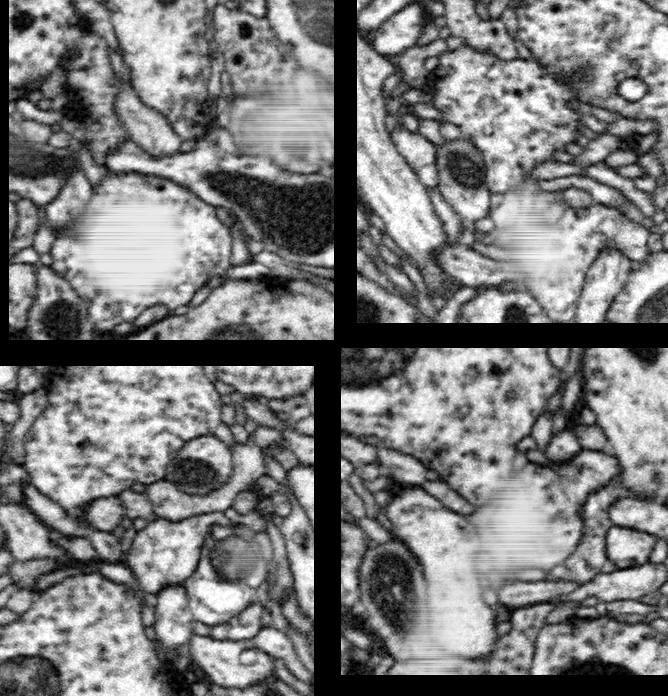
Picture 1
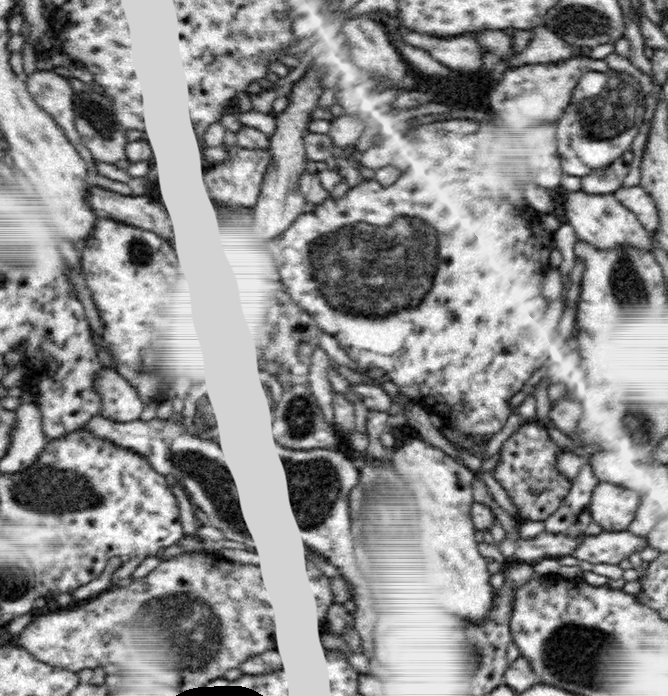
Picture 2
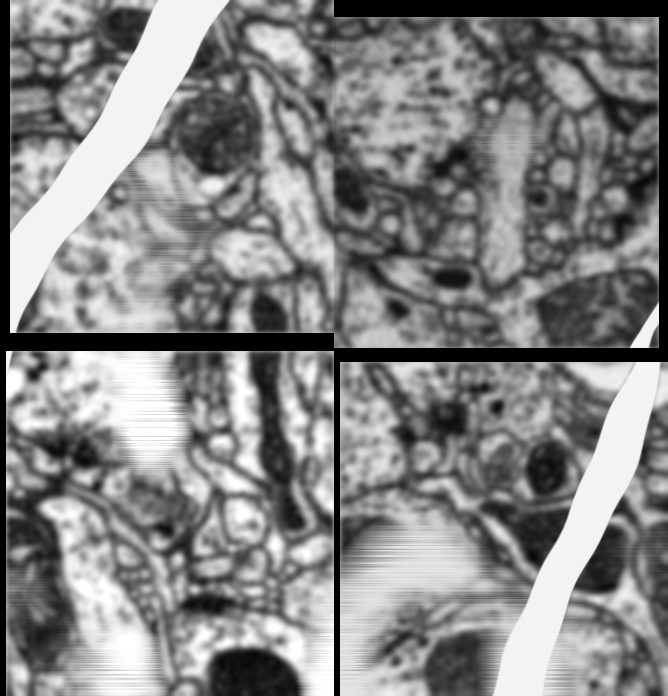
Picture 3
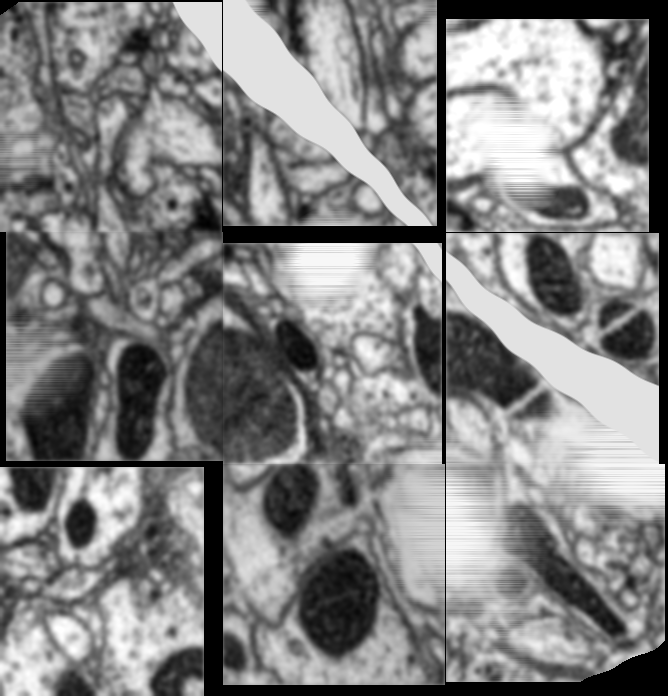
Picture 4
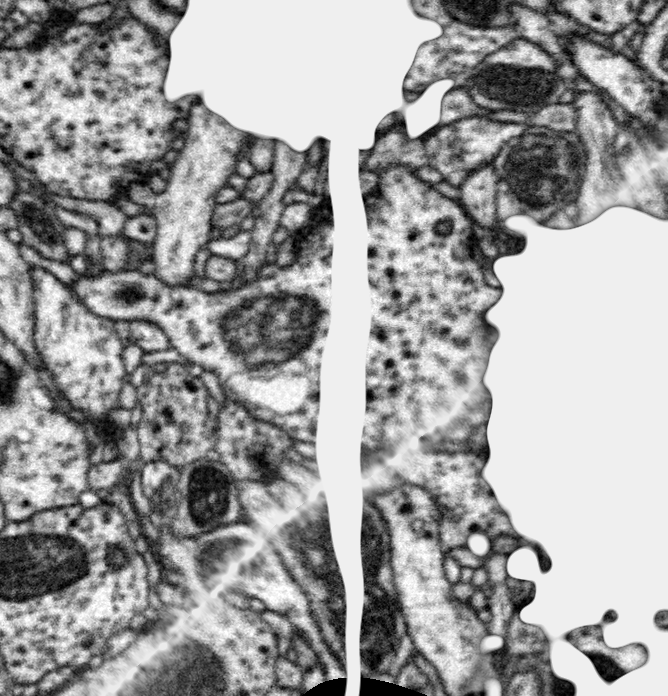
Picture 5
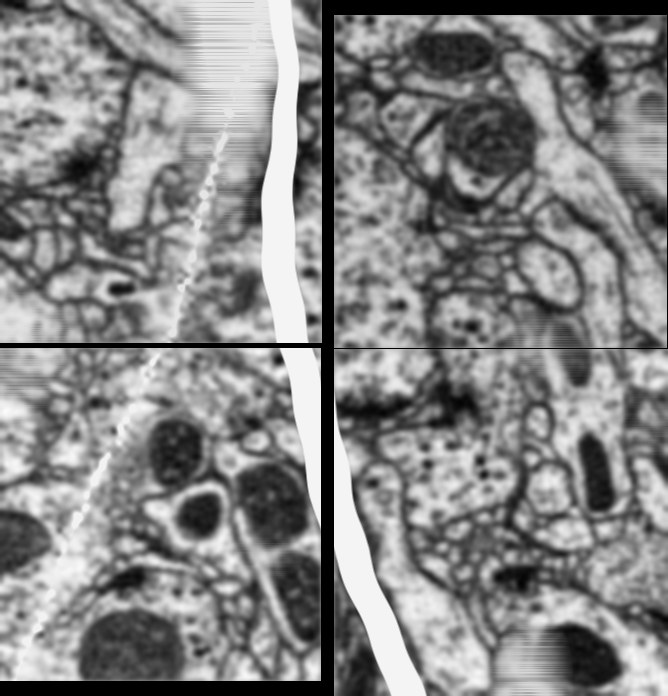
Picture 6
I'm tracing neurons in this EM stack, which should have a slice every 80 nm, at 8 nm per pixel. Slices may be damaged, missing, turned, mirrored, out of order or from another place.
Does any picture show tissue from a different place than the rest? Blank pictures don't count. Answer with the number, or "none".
4

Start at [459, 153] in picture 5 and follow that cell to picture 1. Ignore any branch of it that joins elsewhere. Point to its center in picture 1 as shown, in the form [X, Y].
[166, 554]

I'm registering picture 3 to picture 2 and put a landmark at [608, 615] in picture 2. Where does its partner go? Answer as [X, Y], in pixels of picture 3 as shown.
[267, 636]

